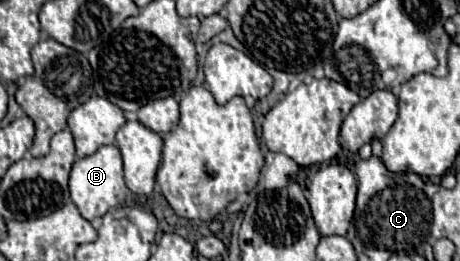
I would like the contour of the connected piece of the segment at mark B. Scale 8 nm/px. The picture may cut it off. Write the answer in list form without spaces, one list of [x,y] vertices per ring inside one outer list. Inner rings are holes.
[[[101,146],[95,154],[75,160],[69,176],[69,192],[71,200],[75,202],[85,220],[93,220],[95,216],[103,216],[111,208],[117,208],[127,196],[127,186],[123,180],[123,162],[117,146]]]

